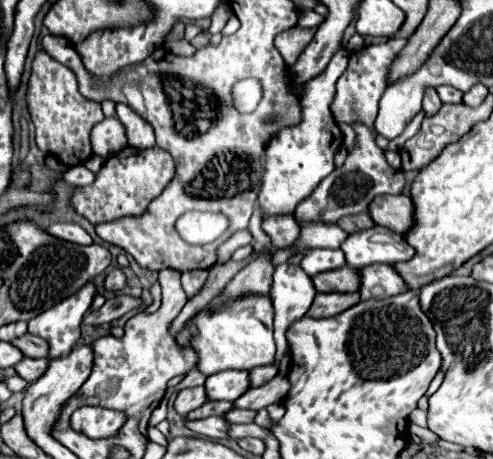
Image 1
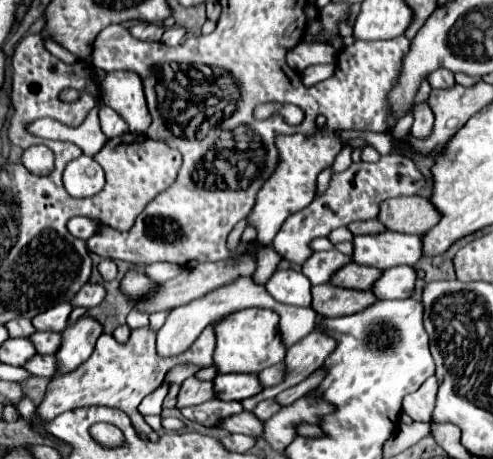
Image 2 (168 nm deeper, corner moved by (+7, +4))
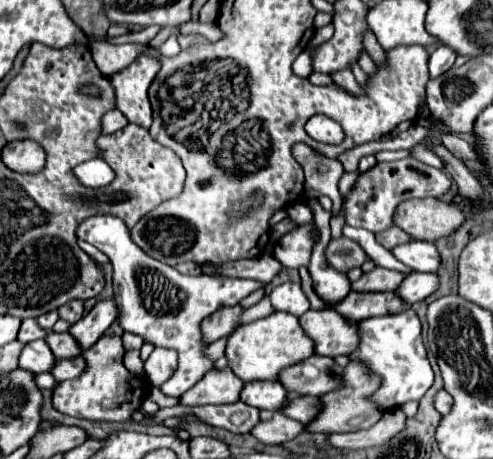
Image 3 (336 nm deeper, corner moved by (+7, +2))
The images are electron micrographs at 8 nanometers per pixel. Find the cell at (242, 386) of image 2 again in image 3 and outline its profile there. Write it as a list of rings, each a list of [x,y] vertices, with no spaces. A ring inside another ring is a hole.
[[[251,381],[243,387],[241,401],[257,409],[281,411],[287,401],[287,389],[279,381]]]

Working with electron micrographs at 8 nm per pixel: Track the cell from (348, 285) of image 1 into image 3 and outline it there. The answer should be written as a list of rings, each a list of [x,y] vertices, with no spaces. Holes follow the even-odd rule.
[[[375,267],[373,271],[365,273],[359,281],[355,281],[351,287],[353,287],[353,291],[397,291],[403,277],[407,277],[407,275],[399,273],[399,271]]]

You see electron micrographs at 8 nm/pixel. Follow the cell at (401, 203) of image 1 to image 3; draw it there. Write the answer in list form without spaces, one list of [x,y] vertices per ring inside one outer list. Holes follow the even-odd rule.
[[[433,197],[403,201],[395,211],[395,225],[409,235],[421,235],[415,237],[421,241],[437,241],[433,237],[447,237],[457,231],[463,221],[465,213],[455,203],[445,203]]]

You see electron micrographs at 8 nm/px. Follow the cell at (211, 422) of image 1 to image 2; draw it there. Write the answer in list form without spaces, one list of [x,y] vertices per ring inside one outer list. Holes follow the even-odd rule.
[[[241,411],[237,415],[231,415],[229,419],[221,419],[221,423],[217,425],[219,429],[225,429],[229,433],[245,433],[245,435],[253,435],[259,437],[261,435],[261,427],[263,421],[259,421],[253,413],[249,411]]]

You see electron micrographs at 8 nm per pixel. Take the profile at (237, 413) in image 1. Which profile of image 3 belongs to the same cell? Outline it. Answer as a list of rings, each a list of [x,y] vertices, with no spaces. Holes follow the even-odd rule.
[[[297,397],[289,399],[289,405],[283,409],[283,413],[307,425],[317,415],[317,409],[321,409],[321,405],[317,405],[317,397]]]

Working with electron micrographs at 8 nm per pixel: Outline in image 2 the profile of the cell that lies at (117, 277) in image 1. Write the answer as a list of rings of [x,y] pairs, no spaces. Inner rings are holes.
[[[85,283],[85,287],[81,287],[81,291],[73,297],[73,307],[97,307],[103,299],[105,299],[107,291],[101,283]]]

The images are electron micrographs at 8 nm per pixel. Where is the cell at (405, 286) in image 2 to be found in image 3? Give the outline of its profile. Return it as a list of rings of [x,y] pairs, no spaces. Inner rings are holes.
[[[411,273],[405,277],[401,287],[397,289],[397,295],[413,305],[417,301],[425,301],[439,289],[439,277],[437,273]]]

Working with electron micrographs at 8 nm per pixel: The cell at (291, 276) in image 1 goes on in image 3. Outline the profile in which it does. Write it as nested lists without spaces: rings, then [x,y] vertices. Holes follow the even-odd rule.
[[[283,283],[271,291],[271,303],[275,311],[301,317],[309,309],[309,301],[297,283]]]

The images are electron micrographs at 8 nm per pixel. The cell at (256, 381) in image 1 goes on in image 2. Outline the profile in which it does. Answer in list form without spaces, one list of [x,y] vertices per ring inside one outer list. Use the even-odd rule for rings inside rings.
[[[277,363],[273,367],[267,367],[265,371],[259,371],[257,377],[261,379],[263,387],[269,387],[269,385],[275,385],[275,383],[279,383],[283,379],[283,369],[285,369],[285,365]]]

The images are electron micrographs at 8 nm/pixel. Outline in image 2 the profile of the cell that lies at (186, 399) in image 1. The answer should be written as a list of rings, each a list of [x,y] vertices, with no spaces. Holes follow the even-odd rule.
[[[189,377],[181,383],[177,407],[183,409],[189,405],[201,405],[209,399],[213,399],[213,383],[211,381],[197,381],[195,377]]]

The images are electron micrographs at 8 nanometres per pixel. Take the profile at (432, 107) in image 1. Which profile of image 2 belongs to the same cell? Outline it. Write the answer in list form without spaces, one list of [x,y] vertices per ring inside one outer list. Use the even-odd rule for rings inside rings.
[[[427,101],[415,105],[413,119],[415,121],[413,121],[411,135],[415,135],[415,137],[427,137],[431,133],[431,127],[433,127],[433,111],[431,111],[431,107],[429,107]]]

